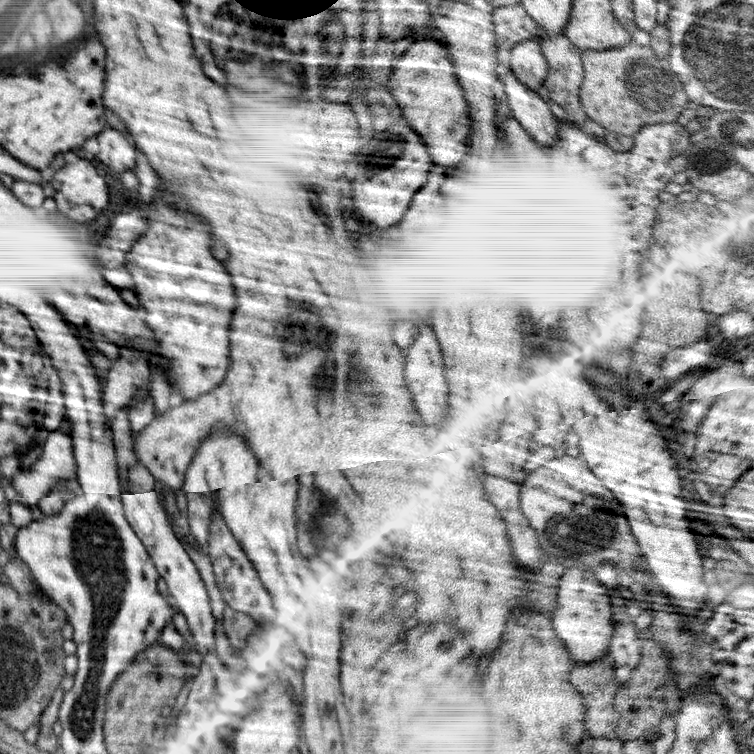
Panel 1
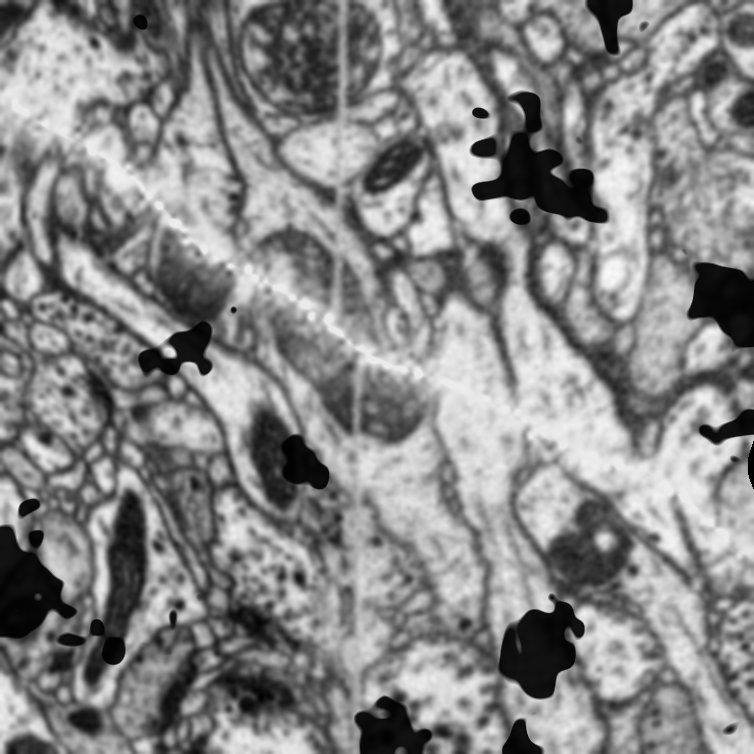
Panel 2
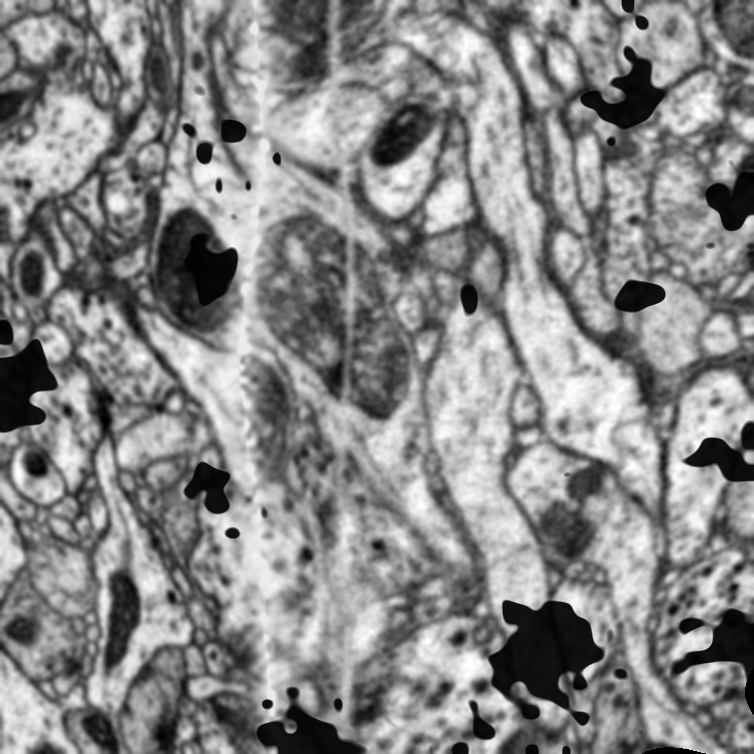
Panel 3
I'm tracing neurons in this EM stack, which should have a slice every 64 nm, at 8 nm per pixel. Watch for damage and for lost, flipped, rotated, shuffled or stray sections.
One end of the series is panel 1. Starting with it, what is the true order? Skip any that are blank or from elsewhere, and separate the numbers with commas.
1, 2, 3

